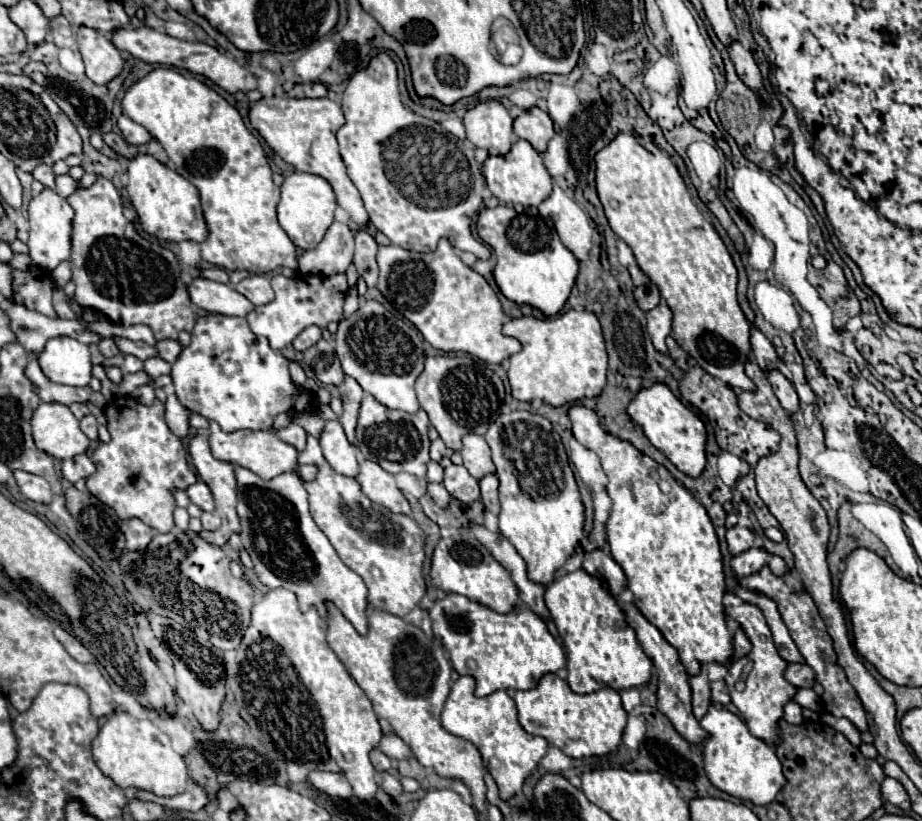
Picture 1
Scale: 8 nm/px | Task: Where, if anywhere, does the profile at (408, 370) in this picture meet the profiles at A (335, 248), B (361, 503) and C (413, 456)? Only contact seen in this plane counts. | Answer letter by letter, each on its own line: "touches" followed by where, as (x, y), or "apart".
A: apart
B: apart
C: touches (388, 407)

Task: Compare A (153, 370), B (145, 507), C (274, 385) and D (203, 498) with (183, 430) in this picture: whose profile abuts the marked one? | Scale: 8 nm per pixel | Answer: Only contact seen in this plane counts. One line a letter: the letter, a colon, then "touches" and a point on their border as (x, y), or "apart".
A: apart
B: touches (169, 427)
C: touches (181, 403)
D: apart

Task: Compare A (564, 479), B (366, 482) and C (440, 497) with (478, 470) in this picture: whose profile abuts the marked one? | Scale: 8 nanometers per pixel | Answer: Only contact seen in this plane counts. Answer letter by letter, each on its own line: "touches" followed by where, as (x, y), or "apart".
A: touches (490, 453)
B: apart
C: apart

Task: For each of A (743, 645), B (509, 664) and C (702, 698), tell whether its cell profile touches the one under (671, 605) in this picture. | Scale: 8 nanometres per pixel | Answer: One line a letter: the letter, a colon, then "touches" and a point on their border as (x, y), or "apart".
A: touches (733, 647)
B: apart
C: touches (700, 669)

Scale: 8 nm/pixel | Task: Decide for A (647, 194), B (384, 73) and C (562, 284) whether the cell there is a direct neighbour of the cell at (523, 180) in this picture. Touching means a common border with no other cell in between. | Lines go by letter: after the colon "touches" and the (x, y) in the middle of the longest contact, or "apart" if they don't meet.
A: apart
B: touches (483, 182)
C: touches (505, 203)

